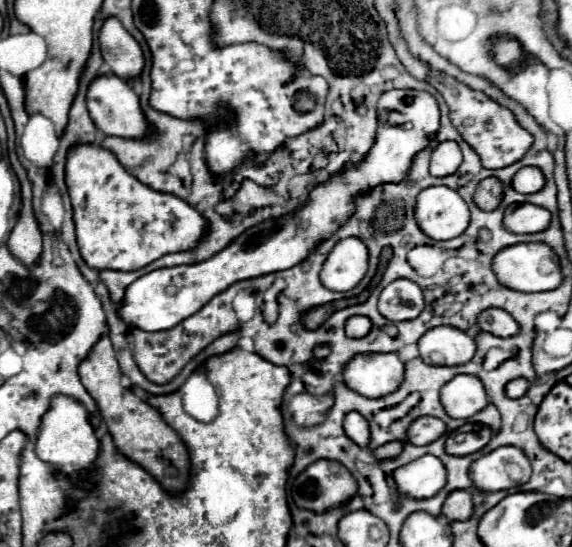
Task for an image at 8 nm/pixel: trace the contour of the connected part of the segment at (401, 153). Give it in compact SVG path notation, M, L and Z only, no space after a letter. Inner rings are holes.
M389 90L381 96L377 110L379 110L377 140L371 152L365 156L365 160L361 160L357 166L349 166L343 174L333 176L329 184L313 188L309 194L309 202L295 214L289 214L283 218L271 218L271 220L261 222L255 228L249 228L213 258L199 264L191 264L191 266L173 266L173 268L153 270L137 278L125 290L123 306L119 308L119 314L123 316L123 320L149 332L169 330L181 320L201 310L215 294L223 292L233 282L293 268L297 262L307 258L307 254L321 240L329 238L353 214L355 194L367 192L373 186L383 184L383 182L403 180L411 164L411 158L421 148L425 148L439 130L437 100L431 94L421 92L421 90ZM391 112L401 112L405 120L413 124L413 128L403 130L399 124L389 124Z

